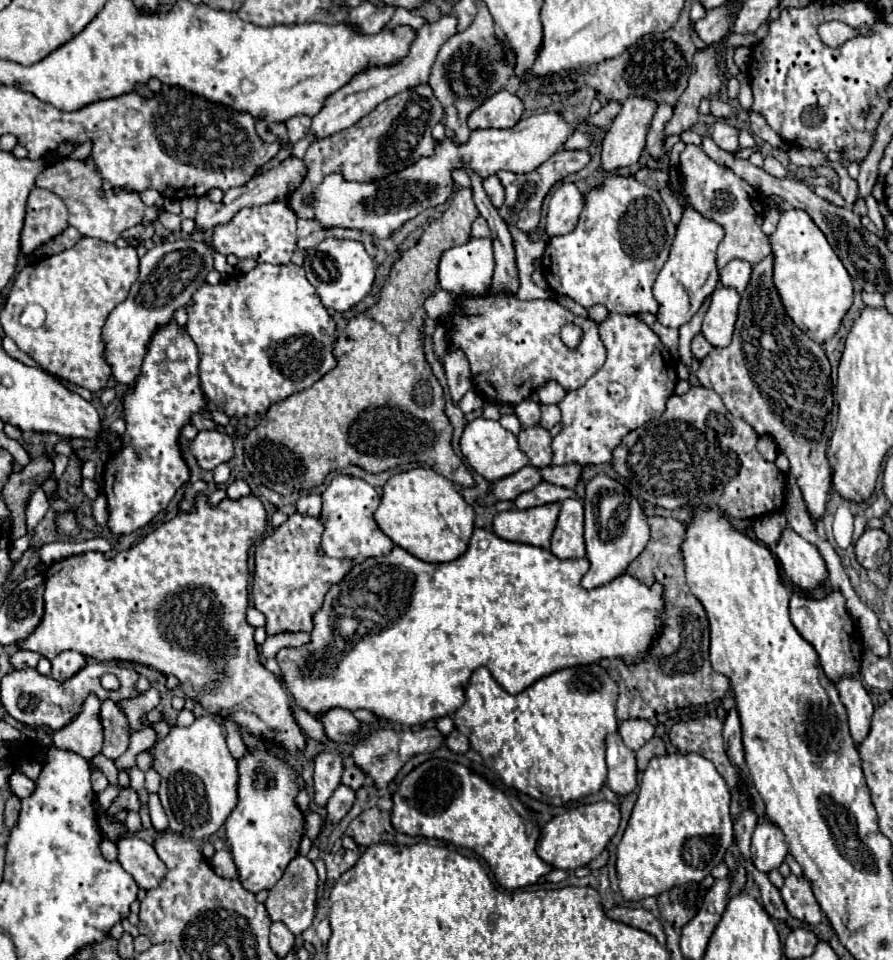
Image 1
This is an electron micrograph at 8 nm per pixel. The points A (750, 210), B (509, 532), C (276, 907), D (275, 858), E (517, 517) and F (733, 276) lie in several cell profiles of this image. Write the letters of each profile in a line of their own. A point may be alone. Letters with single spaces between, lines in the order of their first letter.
A
B E
C
D
F

